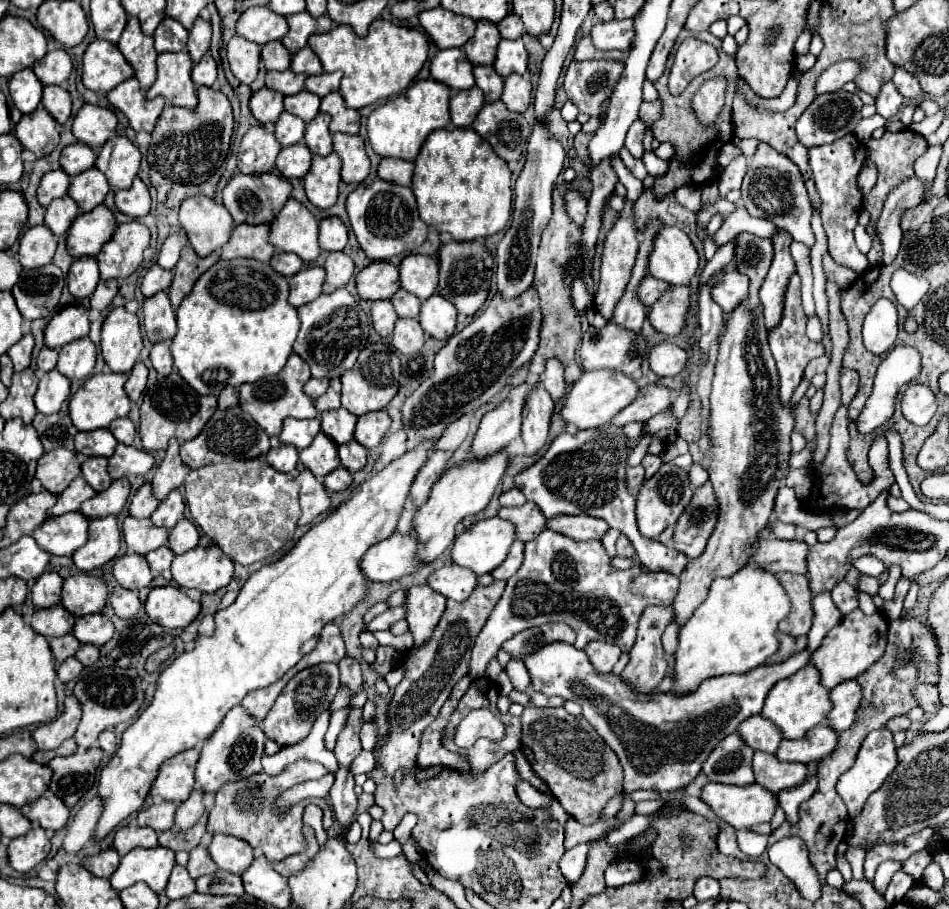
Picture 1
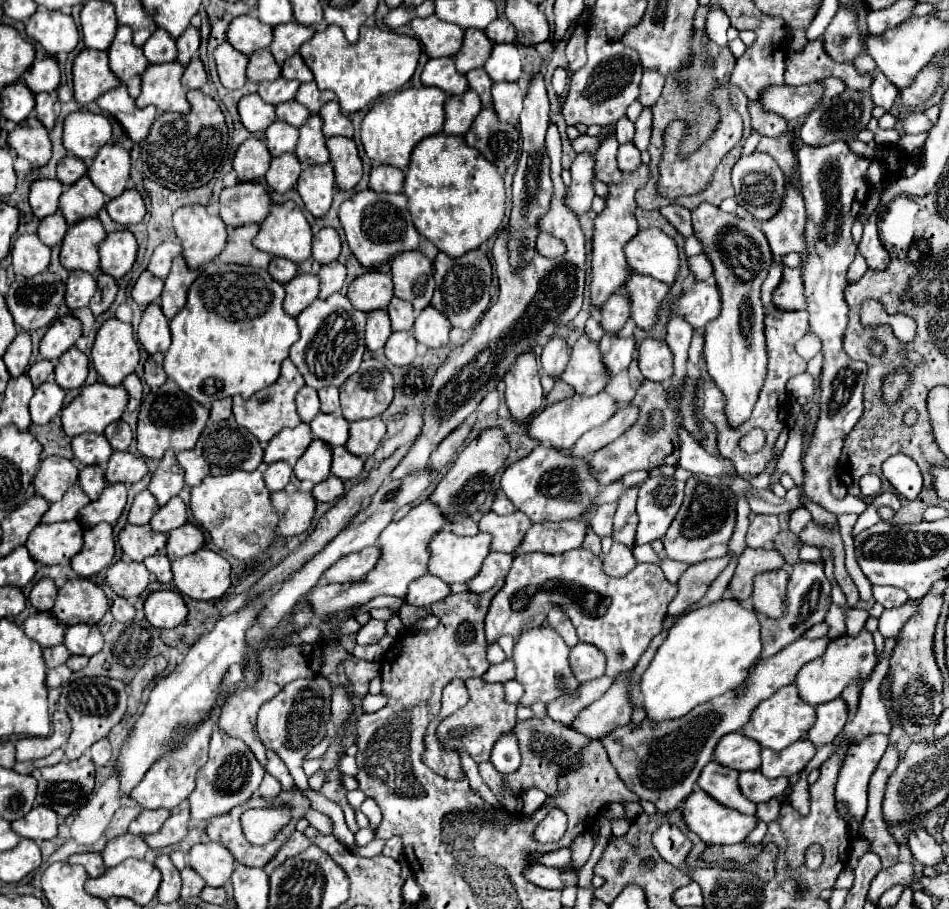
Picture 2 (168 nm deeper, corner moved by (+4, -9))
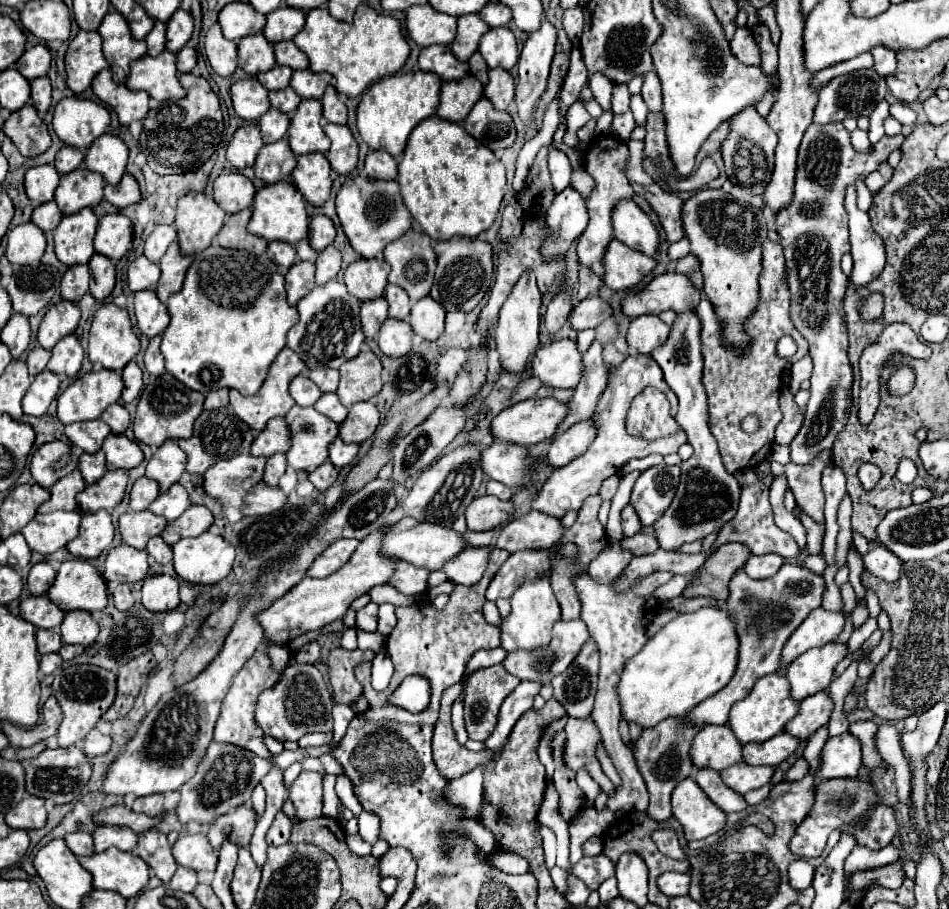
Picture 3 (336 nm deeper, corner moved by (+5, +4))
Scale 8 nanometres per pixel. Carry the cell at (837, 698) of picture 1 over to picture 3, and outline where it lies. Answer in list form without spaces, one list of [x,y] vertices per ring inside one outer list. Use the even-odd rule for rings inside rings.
[[[817,692],[813,696],[807,696],[805,700],[801,700],[795,718],[787,722],[785,732],[799,740],[807,740],[811,734],[815,734],[817,728],[829,722],[831,712],[833,712],[833,702],[829,700],[827,692]]]

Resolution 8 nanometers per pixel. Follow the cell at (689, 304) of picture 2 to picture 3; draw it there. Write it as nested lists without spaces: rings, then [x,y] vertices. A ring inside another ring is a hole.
[[[661,274],[645,284],[639,292],[627,294],[621,300],[621,314],[635,318],[641,314],[659,314],[663,310],[691,310],[699,304],[701,292],[695,292],[689,278],[683,274]]]

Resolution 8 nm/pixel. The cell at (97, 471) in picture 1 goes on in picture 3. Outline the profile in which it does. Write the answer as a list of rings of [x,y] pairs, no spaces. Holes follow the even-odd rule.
[[[95,452],[95,454],[81,454],[79,458],[79,472],[83,474],[87,484],[95,484],[103,478],[105,474],[105,458],[103,452]]]

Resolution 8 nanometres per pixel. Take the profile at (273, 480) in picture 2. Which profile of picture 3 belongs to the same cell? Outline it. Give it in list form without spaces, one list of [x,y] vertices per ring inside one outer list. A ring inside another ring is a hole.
[[[273,454],[271,458],[267,458],[263,482],[265,482],[267,486],[277,486],[279,478],[285,474],[285,468],[287,468],[285,456],[283,456],[283,454]]]

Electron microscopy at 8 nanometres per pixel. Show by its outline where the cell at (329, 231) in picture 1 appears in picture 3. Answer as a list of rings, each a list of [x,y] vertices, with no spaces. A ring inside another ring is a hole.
[[[315,216],[309,222],[309,244],[321,252],[335,240],[335,226],[327,216]]]

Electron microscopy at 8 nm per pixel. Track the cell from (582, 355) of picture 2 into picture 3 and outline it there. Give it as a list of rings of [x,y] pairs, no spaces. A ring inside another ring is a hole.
[[[573,340],[549,342],[543,348],[539,348],[531,360],[531,376],[539,378],[541,386],[547,388],[575,388],[575,382],[579,382],[579,370],[581,370],[581,352],[577,350],[577,344]]]

